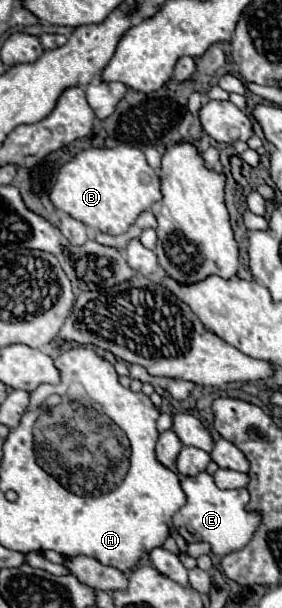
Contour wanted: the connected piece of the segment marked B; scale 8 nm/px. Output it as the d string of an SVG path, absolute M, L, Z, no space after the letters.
M132 146L90 148L62 164L48 194L50 202L64 214L104 234L124 234L132 220L162 198L160 176L148 166L142 150Z

